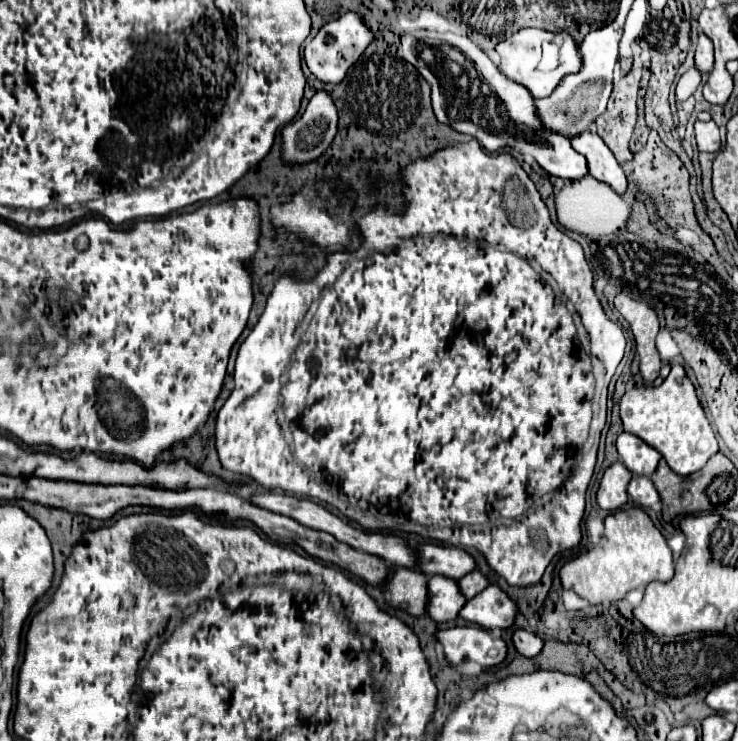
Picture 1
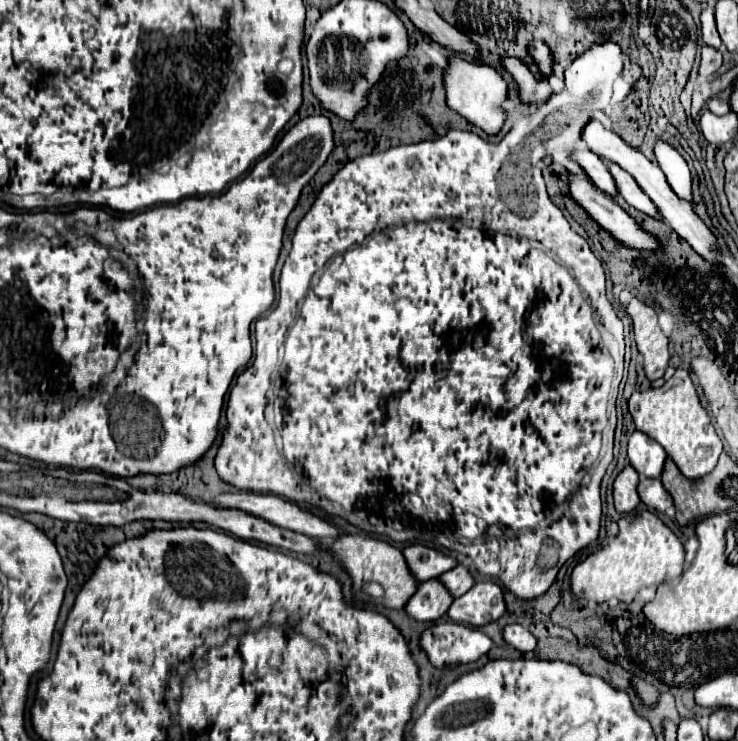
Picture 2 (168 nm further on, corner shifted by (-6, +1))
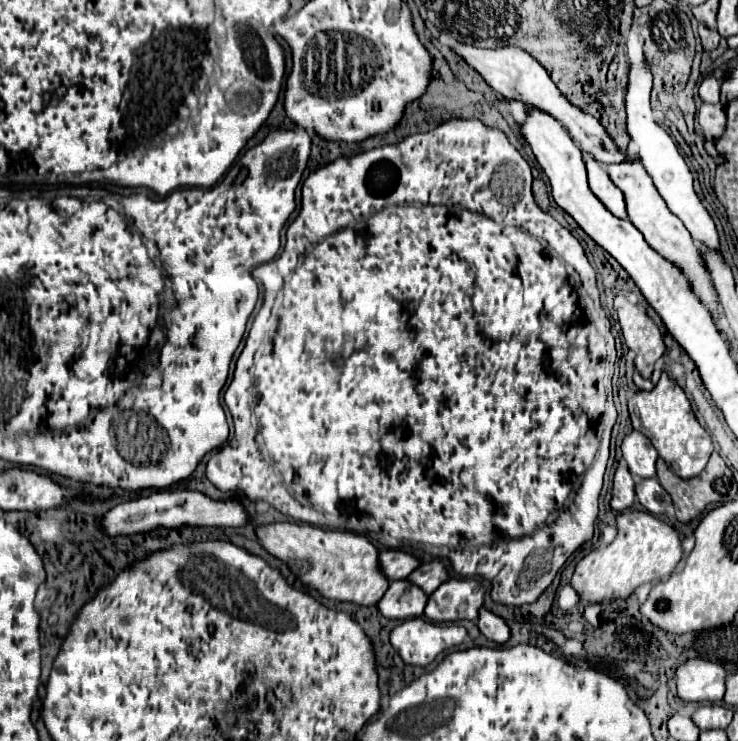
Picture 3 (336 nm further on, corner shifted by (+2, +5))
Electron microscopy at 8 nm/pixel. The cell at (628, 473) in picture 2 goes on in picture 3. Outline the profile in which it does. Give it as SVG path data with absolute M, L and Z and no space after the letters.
M621 462L619 468L615 470L613 478L613 498L611 498L611 508L617 512L627 510L635 502L635 490L633 490L633 476L629 468Z

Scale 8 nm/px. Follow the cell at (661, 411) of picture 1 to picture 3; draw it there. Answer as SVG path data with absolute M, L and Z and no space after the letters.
M667 372L661 374L661 380L653 390L649 392L639 390L629 398L629 416L631 416L633 428L651 440L659 456L667 462L671 472L675 472L677 476L693 478L707 466L707 460L713 452L711 436L697 422L691 402L687 400L681 386Z

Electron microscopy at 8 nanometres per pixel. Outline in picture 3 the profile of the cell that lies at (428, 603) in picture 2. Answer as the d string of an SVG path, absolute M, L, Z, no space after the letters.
M397 580L389 584L389 590L381 598L379 612L391 620L407 620L423 616L427 604L427 594L407 580Z

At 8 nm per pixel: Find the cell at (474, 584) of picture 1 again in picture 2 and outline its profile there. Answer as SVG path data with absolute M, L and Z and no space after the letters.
M457 564L455 568L443 572L443 576L439 576L437 580L439 580L439 582L451 592L451 596L455 596L455 598L457 598L457 596L463 596L463 594L475 584L471 572L469 572L463 564Z

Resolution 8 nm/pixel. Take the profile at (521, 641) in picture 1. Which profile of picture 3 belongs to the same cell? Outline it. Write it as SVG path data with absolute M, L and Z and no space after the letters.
M485 608L479 610L479 622L477 622L477 626L479 626L479 630L481 630L483 636L487 636L489 640L493 640L497 644L505 644L509 640L509 636L511 636L511 630L505 624L505 620L499 618L499 616L495 616L495 614L491 614Z

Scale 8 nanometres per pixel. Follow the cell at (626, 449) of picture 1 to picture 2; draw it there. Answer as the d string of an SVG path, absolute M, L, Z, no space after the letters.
M635 430L629 438L629 460L631 466L647 478L659 478L663 472L663 462L667 458L667 452L651 438L647 438L643 432Z

